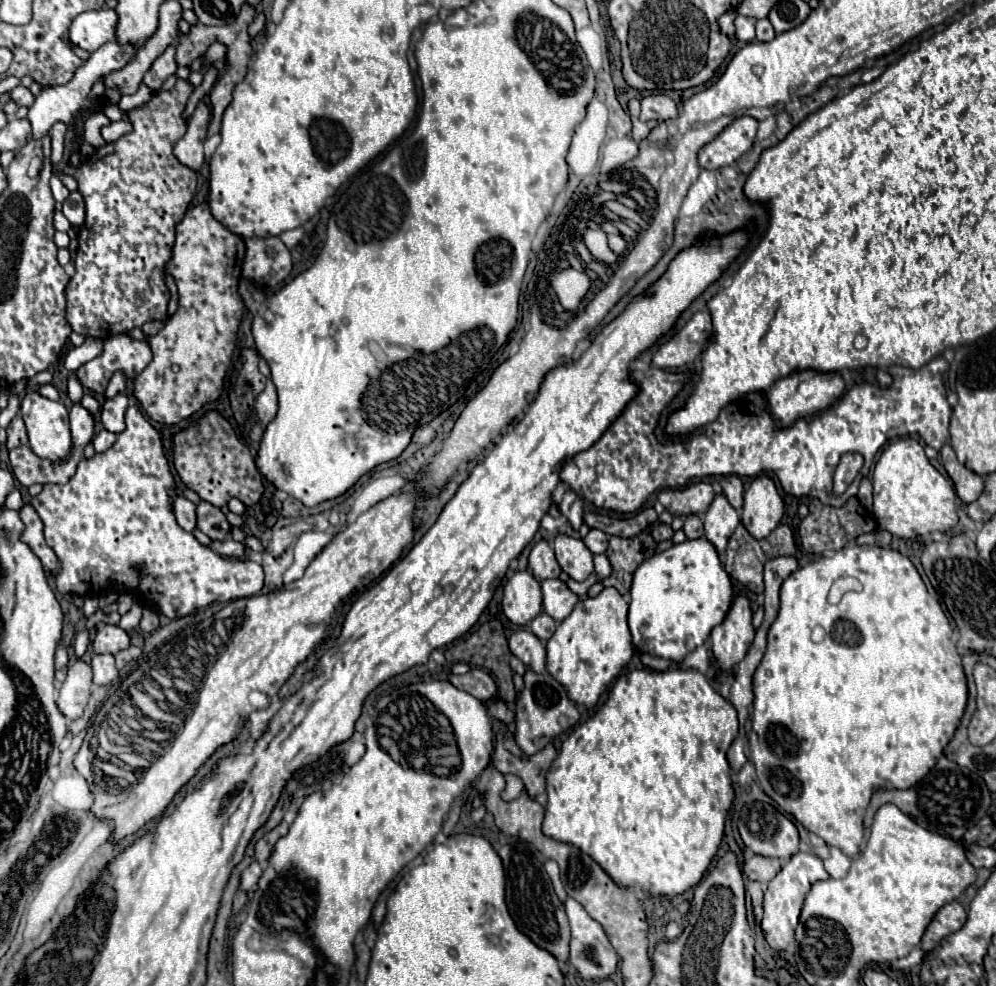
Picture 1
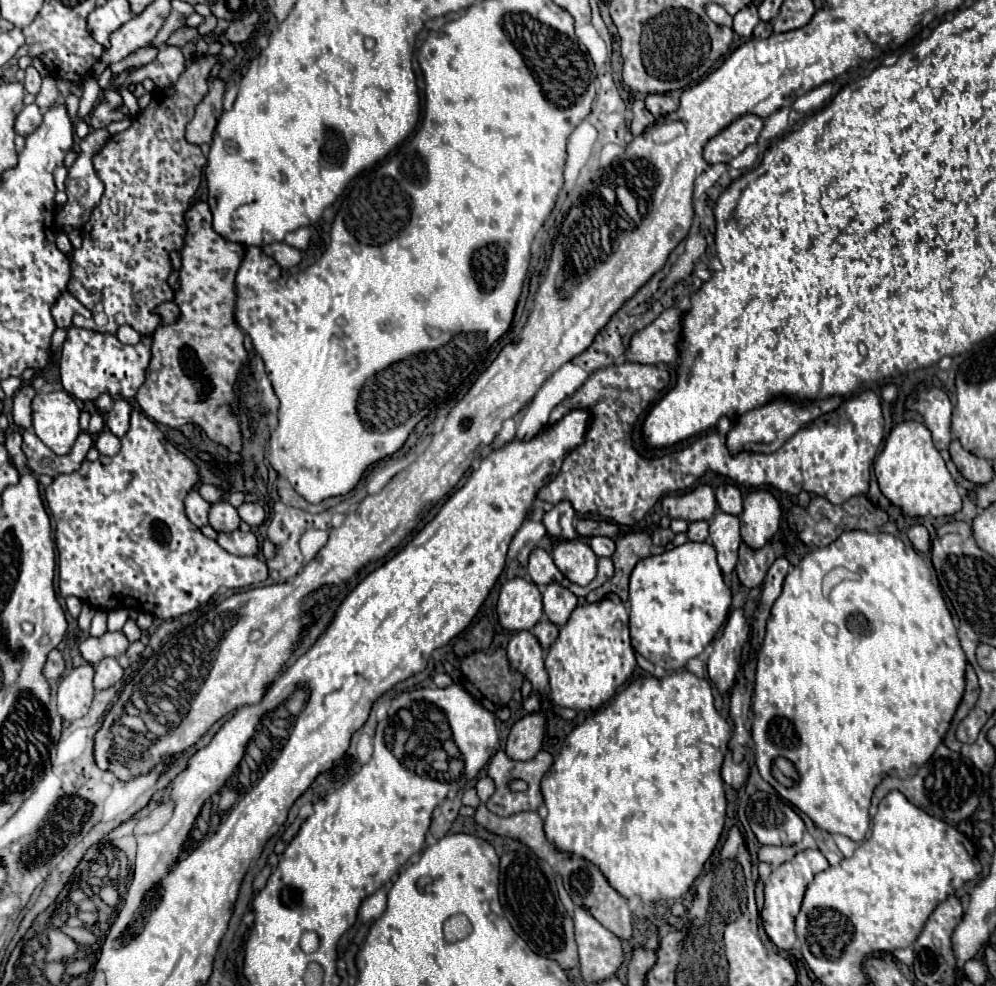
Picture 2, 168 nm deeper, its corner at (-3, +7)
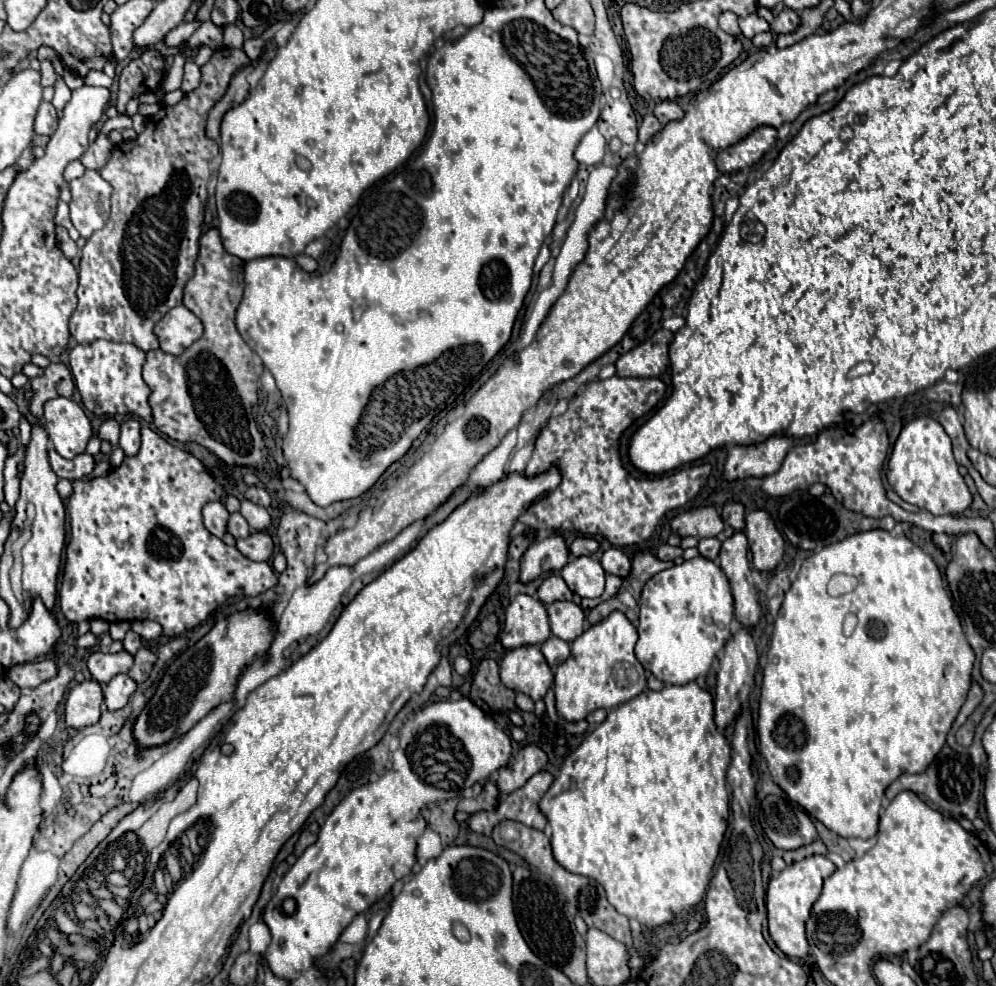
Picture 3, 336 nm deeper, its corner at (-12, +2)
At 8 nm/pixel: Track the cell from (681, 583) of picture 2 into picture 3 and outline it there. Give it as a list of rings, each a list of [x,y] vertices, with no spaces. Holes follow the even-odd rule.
[[[703,556],[655,574],[643,588],[639,610],[639,640],[635,646],[635,656],[645,670],[665,684],[689,684],[699,676],[707,676],[713,658],[731,638],[729,624],[733,620],[733,596],[729,580],[715,562]]]

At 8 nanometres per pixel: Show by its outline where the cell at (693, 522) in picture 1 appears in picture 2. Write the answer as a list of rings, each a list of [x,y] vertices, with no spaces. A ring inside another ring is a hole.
[[[694,521],[686,531],[690,541],[706,541],[708,539],[708,521]]]

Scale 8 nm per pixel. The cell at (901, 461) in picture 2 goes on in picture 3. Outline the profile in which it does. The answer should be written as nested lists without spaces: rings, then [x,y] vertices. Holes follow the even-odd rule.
[[[929,416],[915,418],[913,422],[903,426],[903,430],[893,446],[891,458],[888,459],[885,476],[889,486],[905,502],[925,508],[935,516],[961,514],[973,502],[973,496],[971,496],[963,476],[959,474],[959,466],[953,458],[951,438],[943,430],[943,426]]]

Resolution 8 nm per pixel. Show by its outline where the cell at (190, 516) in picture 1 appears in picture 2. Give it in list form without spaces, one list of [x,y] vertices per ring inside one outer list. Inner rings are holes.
[[[192,489],[184,501],[184,507],[186,507],[186,515],[188,519],[196,525],[196,527],[202,527],[202,525],[208,525],[208,509],[210,509],[210,503],[204,501],[196,489]]]

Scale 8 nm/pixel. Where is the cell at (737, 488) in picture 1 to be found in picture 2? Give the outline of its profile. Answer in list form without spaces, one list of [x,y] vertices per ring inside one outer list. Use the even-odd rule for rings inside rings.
[[[724,483],[716,489],[716,501],[718,501],[718,507],[726,513],[732,513],[732,515],[740,515],[742,513],[742,495],[740,495],[740,489],[732,483]]]

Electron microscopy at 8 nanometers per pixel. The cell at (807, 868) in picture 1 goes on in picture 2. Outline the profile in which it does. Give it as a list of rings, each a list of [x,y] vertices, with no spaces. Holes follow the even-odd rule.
[[[804,849],[794,859],[782,863],[780,867],[776,867],[770,873],[770,879],[768,879],[766,891],[764,891],[766,901],[764,901],[764,909],[762,909],[762,923],[764,923],[764,929],[766,929],[768,937],[772,939],[772,943],[778,949],[790,949],[794,945],[794,941],[796,941],[794,919],[800,911],[804,891],[806,891],[808,883],[814,879],[814,875],[820,873],[820,871],[826,871],[828,867],[830,865],[828,865],[826,857],[818,849]]]

